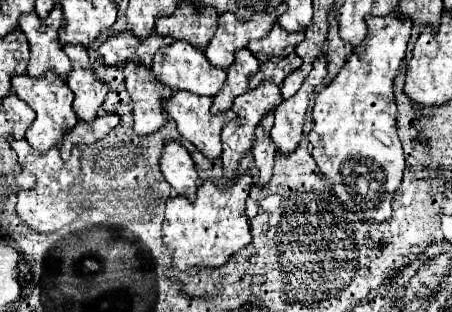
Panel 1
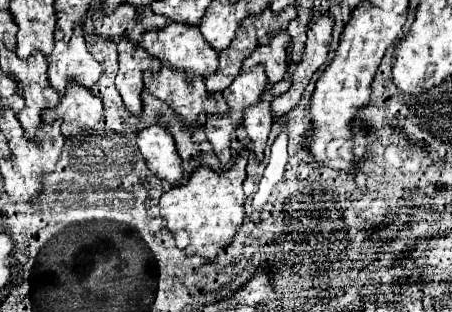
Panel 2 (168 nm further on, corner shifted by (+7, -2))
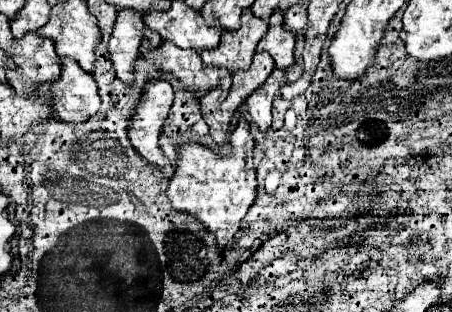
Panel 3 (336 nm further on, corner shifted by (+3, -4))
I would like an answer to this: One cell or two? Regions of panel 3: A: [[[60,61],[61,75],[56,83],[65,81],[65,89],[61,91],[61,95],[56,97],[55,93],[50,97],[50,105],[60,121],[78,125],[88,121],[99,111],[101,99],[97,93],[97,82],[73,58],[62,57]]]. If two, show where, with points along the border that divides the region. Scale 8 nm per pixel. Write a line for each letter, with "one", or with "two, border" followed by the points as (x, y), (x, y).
A: one

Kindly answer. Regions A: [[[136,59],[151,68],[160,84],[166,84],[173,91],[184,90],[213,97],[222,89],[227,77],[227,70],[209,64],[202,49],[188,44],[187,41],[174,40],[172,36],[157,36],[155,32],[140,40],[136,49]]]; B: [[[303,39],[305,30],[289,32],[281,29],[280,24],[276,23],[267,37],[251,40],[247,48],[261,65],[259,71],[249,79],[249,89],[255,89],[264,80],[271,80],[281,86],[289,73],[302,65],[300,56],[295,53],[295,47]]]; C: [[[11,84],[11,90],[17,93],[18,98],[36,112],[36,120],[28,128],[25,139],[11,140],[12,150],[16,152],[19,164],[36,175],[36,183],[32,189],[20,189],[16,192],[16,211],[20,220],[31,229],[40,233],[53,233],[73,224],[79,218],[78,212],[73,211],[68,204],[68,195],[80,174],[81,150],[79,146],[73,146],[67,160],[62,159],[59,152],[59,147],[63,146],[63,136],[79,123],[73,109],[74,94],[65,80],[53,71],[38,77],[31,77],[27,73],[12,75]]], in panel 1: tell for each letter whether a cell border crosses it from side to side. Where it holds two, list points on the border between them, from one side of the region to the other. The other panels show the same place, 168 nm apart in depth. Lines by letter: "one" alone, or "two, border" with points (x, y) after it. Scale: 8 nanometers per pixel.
A: two, border (175, 40), (161, 48), (154, 55), (150, 66)
B: two, border (294, 51), (292, 50), (276, 61), (265, 60), (261, 63)
C: two, border (25, 137), (25, 140), (38, 151), (43, 152), (52, 147), (58, 148)

